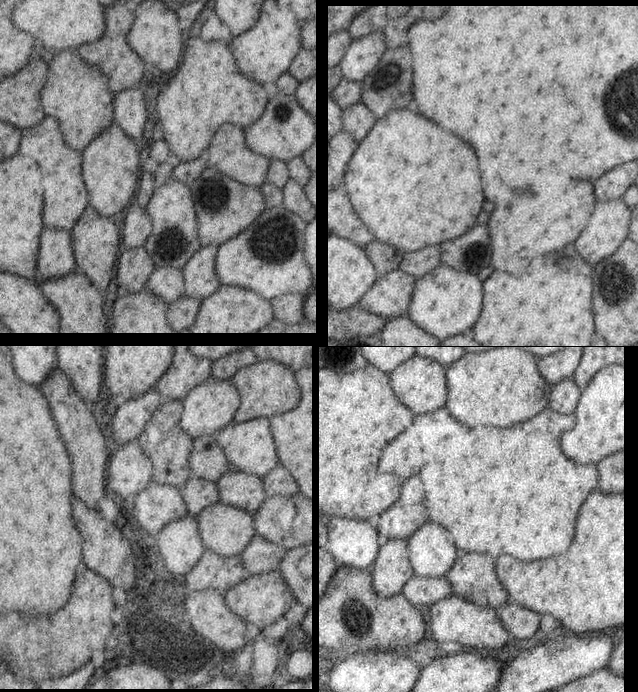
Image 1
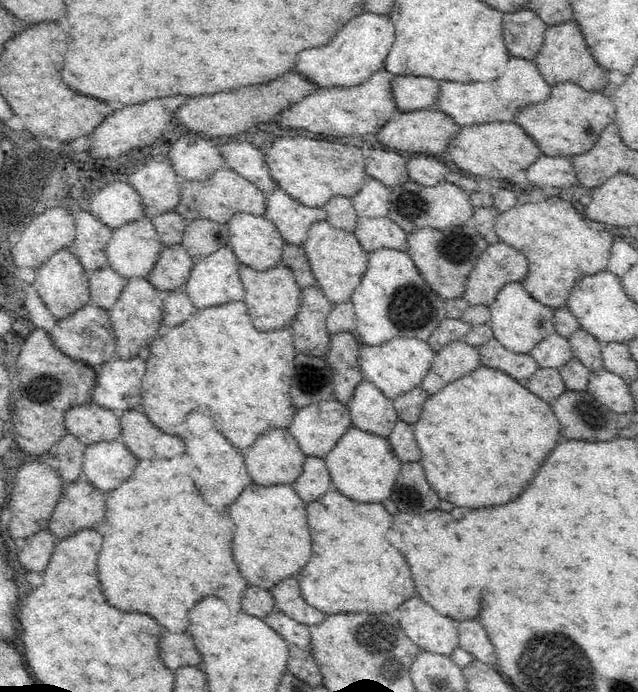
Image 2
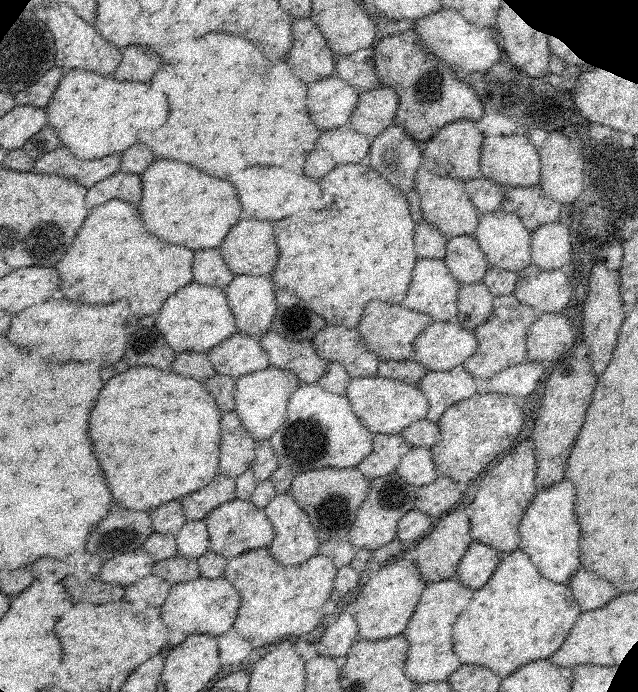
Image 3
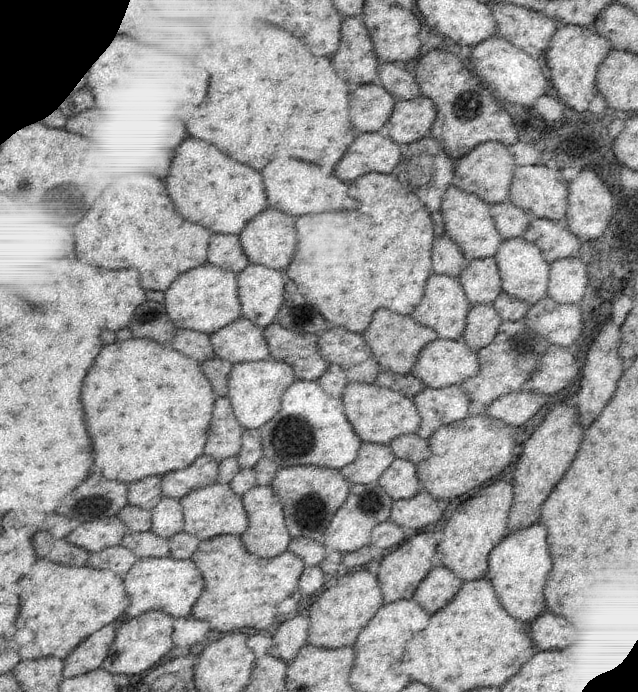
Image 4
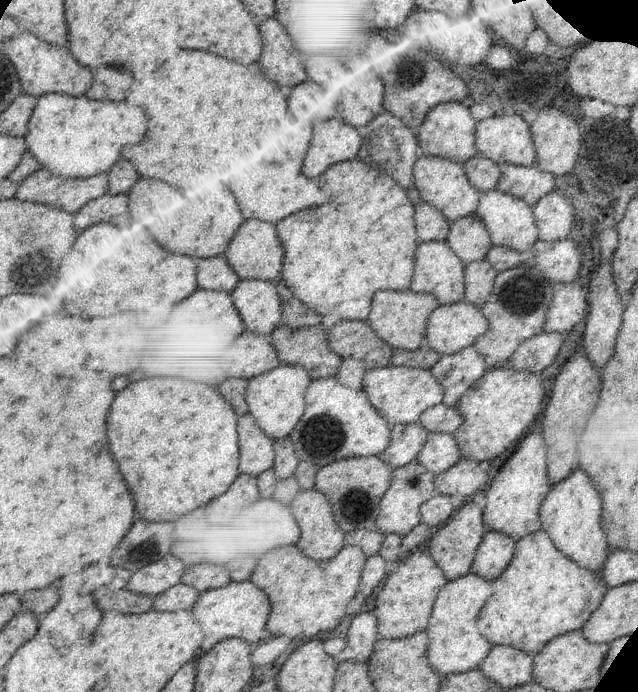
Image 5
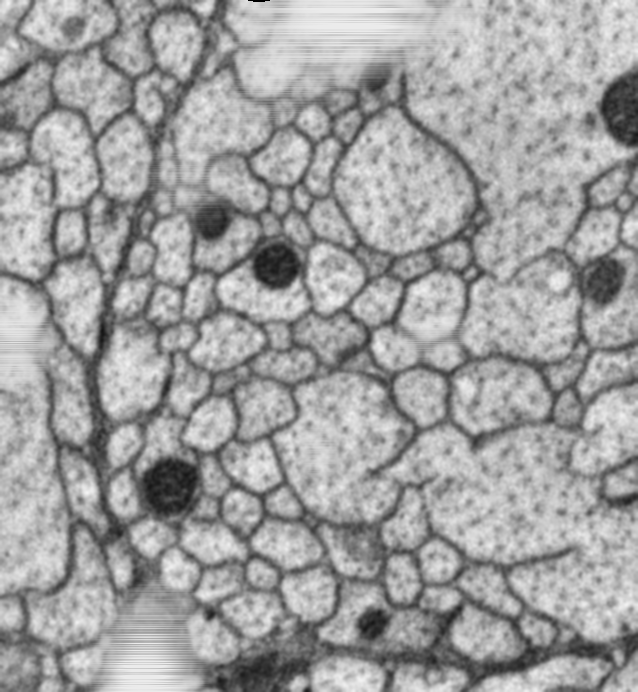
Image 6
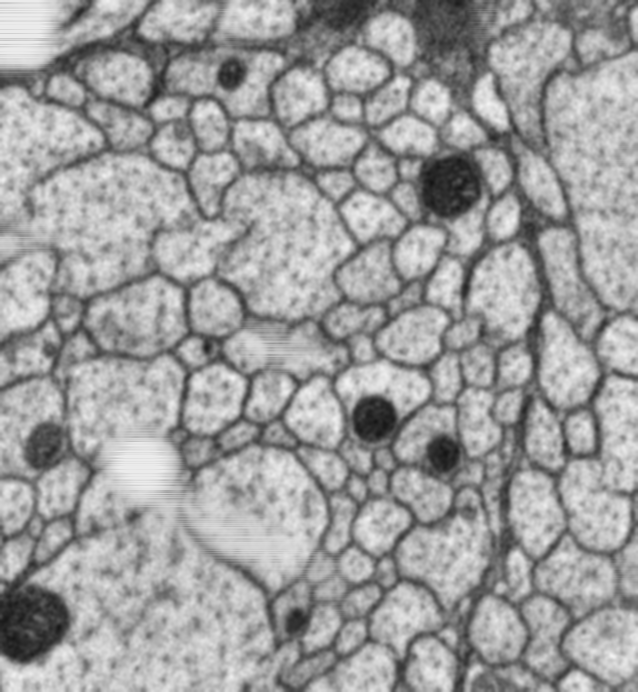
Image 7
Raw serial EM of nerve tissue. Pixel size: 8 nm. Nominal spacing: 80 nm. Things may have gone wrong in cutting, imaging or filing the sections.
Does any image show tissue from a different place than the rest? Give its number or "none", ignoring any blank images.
none

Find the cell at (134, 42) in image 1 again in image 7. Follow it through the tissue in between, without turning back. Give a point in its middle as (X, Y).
(496, 631)

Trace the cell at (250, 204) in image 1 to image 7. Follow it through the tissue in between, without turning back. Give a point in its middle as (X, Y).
(429, 438)

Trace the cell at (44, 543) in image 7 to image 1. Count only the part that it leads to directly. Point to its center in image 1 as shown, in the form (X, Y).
(611, 186)

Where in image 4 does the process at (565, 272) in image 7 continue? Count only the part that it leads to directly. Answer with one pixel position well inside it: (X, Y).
(547, 453)

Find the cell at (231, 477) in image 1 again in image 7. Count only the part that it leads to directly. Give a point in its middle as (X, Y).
(376, 169)

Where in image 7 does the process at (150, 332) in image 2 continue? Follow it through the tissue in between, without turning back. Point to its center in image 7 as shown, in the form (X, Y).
(323, 142)

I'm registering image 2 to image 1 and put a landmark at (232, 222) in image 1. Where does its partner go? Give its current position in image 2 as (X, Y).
(432, 267)

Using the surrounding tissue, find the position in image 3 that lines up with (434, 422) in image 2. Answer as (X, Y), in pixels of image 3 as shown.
(193, 404)

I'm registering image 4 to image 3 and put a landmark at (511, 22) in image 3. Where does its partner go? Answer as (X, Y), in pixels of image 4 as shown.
(557, 54)

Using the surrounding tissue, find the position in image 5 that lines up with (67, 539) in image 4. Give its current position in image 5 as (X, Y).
(127, 590)

